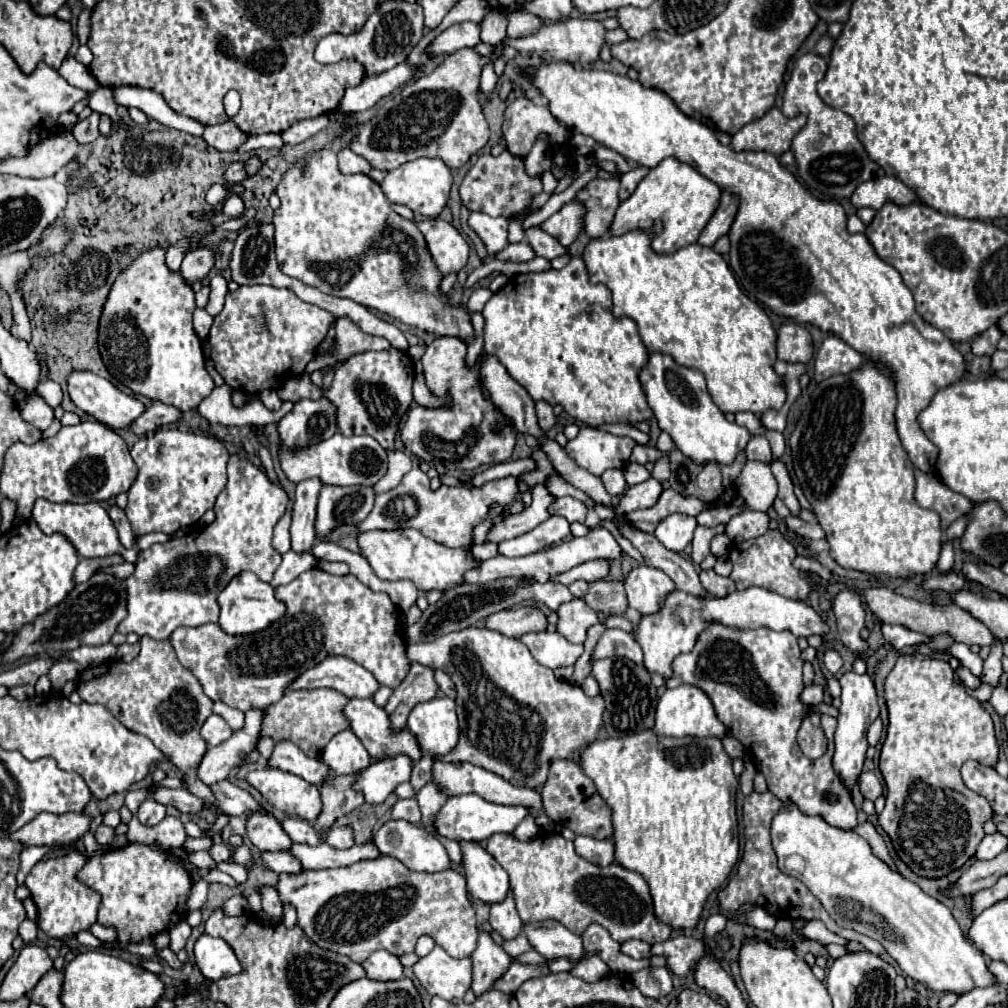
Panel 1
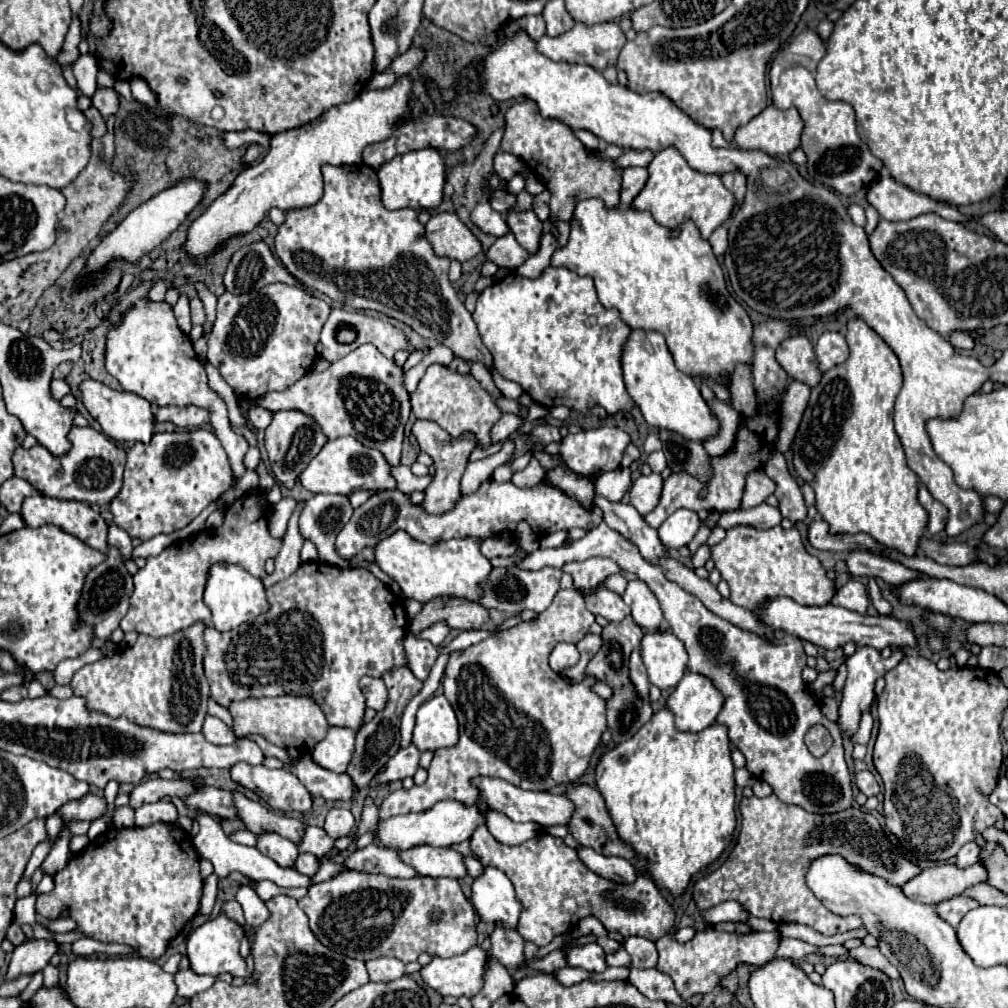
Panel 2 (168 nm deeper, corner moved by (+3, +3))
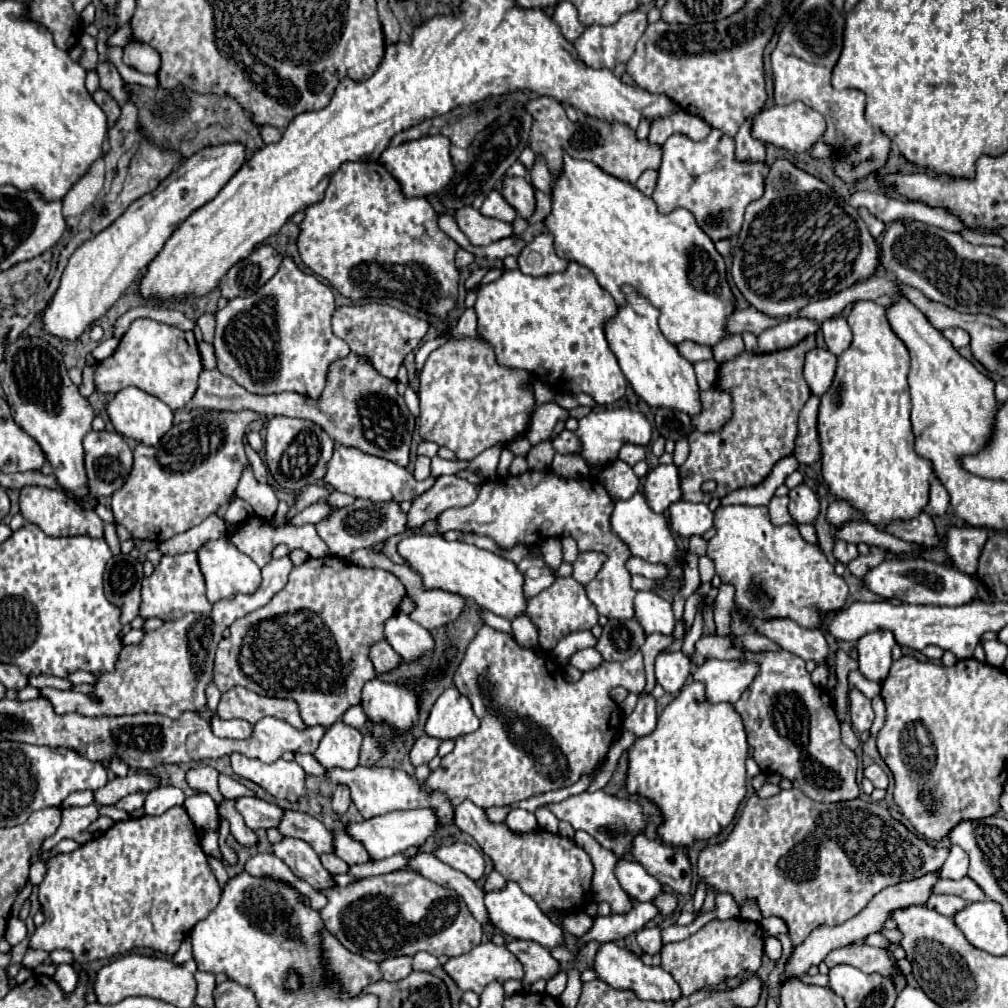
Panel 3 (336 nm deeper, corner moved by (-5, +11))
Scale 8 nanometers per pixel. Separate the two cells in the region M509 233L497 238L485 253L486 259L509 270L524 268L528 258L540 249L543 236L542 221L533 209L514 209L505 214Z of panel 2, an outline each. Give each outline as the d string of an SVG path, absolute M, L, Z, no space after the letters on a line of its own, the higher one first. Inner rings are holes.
M514 209L512 212L505 214L506 223L509 231L516 237L530 255L534 255L540 249L540 242L543 236L542 221L538 219L533 209L519 211Z
M510 232L506 236L497 238L485 254L487 260L509 270L524 268L531 256Z

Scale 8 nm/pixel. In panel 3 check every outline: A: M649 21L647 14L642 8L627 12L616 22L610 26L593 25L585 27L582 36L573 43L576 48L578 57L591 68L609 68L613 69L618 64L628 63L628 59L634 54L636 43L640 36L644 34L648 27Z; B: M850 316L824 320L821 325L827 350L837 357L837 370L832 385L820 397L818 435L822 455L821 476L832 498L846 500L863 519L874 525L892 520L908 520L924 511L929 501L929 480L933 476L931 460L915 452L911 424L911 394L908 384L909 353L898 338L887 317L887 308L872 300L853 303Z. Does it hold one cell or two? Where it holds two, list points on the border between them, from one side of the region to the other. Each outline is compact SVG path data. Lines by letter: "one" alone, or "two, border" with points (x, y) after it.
A: one
B: two, border (847, 319), (847, 324), (852, 332), (852, 339), (848, 347), (837, 357)

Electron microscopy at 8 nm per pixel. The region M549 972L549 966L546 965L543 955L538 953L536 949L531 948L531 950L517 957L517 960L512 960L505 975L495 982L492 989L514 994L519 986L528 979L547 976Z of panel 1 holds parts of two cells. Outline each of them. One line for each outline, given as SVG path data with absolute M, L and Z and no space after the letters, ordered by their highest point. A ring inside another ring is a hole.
M533 948L521 954L520 957L517 957L517 960L520 961L520 963L527 964L527 965L546 964L546 960L543 958L543 955L538 953L538 951L536 951L536 949L533 949Z
M512 960L505 975L495 982L492 989L497 989L507 994L514 994L519 989L519 986L528 981L528 979L547 976L549 972L549 966L546 964L527 965L520 963L518 960Z

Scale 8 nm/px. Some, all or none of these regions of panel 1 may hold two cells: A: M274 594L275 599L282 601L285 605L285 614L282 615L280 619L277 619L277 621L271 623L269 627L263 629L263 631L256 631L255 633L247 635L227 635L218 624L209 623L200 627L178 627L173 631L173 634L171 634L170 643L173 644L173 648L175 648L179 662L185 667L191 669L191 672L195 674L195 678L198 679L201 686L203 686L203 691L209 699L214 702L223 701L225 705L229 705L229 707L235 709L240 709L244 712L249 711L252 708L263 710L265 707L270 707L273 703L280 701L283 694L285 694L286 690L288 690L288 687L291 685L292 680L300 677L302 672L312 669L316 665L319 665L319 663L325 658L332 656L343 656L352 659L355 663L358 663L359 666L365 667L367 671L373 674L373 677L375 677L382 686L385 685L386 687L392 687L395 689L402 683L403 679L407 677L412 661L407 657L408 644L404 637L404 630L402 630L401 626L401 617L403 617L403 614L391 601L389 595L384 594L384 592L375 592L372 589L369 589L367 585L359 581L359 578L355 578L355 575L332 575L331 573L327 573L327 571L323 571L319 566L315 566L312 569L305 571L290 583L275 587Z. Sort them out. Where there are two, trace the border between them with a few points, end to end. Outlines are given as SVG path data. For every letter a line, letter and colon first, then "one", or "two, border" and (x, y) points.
A: one

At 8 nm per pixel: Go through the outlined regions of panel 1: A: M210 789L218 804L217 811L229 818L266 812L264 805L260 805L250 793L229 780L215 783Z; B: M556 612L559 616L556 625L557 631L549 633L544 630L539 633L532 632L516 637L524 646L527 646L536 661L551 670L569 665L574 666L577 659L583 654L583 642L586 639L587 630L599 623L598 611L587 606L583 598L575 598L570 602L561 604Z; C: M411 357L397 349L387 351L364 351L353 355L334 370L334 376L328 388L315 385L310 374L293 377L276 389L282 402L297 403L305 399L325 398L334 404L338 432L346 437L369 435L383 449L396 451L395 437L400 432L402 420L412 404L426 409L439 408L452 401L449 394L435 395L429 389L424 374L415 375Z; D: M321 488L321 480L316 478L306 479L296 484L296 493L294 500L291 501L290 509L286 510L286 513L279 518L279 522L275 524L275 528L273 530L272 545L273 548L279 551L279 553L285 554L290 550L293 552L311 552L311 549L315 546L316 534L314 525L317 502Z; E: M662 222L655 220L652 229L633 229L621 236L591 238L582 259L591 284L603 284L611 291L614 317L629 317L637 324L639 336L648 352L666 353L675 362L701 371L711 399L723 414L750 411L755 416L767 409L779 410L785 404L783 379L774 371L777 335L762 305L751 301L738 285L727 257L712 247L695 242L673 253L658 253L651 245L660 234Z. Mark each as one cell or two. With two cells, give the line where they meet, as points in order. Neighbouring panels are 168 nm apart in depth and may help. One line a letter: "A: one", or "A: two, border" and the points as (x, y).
A: one
B: two, border (556, 632), (559, 632), (568, 640), (582, 644)
C: two, border (416, 375), (411, 384), (414, 403)
D: two, border (290, 508), (291, 520), (288, 533), (291, 549)
E: one

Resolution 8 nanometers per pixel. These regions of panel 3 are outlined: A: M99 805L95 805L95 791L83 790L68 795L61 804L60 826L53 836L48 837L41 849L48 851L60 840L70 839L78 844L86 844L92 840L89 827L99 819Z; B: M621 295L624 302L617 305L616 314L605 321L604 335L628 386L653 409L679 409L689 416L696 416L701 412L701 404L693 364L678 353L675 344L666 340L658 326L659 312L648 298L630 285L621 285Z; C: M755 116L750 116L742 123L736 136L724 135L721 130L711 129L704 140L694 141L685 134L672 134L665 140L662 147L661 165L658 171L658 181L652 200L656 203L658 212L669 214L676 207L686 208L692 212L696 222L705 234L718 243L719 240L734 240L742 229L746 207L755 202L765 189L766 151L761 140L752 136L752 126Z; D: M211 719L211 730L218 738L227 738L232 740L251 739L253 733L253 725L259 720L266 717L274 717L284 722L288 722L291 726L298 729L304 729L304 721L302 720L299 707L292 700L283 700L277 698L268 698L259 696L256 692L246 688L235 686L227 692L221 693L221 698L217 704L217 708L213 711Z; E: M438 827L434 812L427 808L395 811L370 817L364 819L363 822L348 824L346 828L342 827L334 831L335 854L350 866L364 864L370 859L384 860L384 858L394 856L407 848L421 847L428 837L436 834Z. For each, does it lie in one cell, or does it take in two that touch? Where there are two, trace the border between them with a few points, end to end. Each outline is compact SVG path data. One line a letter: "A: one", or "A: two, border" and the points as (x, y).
A: two, border (94, 804), (66, 806), (61, 809)
B: one
C: two, border (734, 137), (734, 154), (738, 159), (764, 161)
D: two, border (214, 715), (222, 719), (246, 719), (253, 724)
E: two, border (342, 827), (363, 847), (370, 858)

